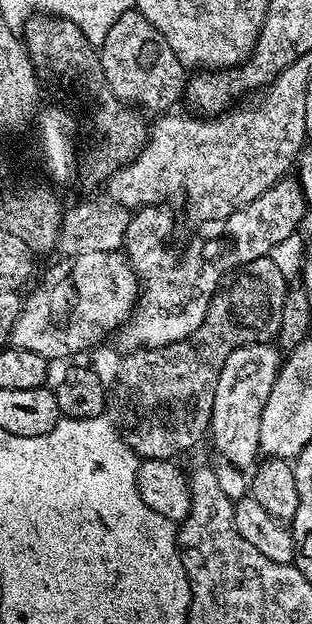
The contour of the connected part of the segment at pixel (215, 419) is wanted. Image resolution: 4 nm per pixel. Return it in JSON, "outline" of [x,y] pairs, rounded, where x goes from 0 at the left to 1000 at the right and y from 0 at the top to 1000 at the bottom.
{"outline":[[[817,550],[744,563],[705,595],[679,659],[667,663],[673,700],[686,705],[689,723],[763,752],[798,753],[817,744],[821,729],[830,731],[833,665],[846,665],[846,646],[859,646],[894,587],[888,551]]]}

